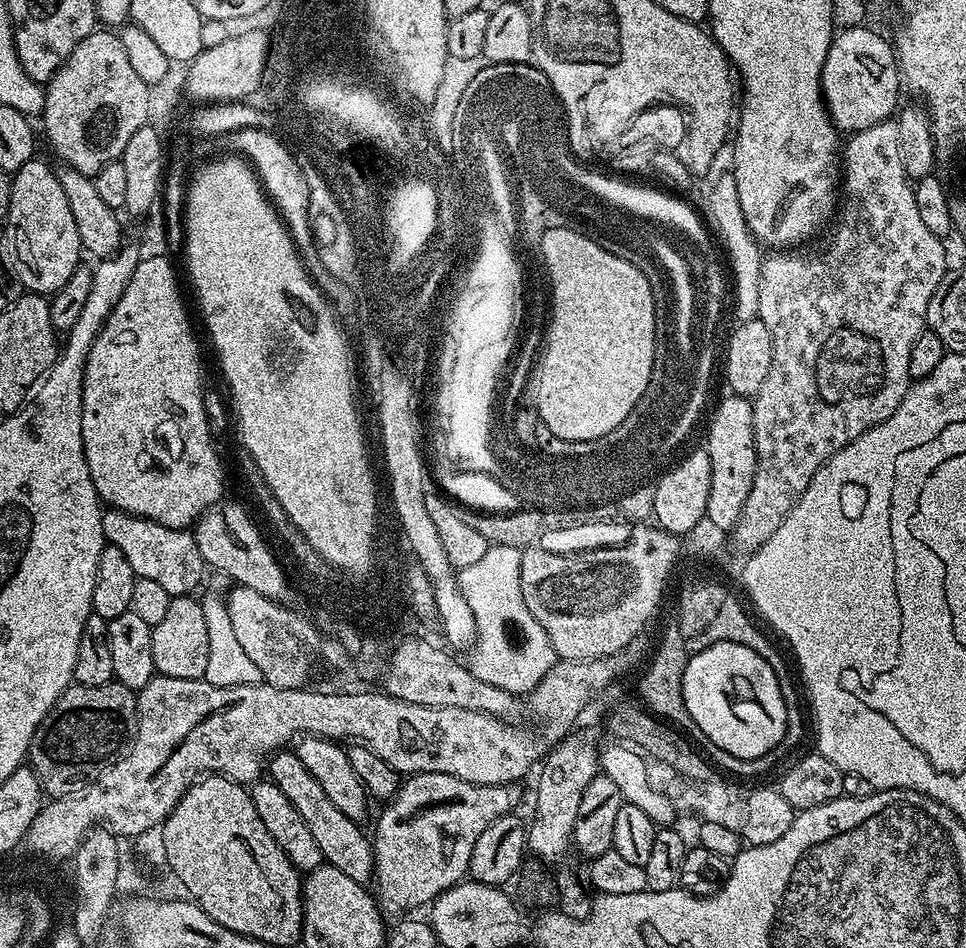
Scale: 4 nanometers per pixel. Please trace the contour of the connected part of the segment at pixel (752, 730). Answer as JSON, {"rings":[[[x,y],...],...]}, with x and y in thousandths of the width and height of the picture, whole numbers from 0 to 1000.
{"rings":[[[743,677],[736,679],[712,693],[708,708],[706,732],[709,733],[710,748],[718,764],[738,790],[746,789],[752,795],[766,801],[789,800],[790,796],[810,783],[815,768],[814,741],[811,739],[801,707],[792,695],[787,694],[776,681],[764,677]]]}

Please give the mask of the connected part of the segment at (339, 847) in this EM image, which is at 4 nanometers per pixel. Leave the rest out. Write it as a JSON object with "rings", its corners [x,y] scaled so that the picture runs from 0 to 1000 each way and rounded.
{"rings":[[[302,791],[283,793],[275,802],[275,819],[284,829],[288,829],[288,833],[292,833],[292,838],[296,838],[296,842],[300,842],[300,850],[313,859],[313,867],[317,867],[325,888],[329,888],[329,897],[333,897],[335,910],[354,918],[358,926],[366,926],[366,930],[380,934],[386,927],[389,915],[382,879],[380,882],[370,866],[358,863],[358,859],[354,859],[354,854],[342,846],[329,821],[317,812],[313,800],[308,800]]]}

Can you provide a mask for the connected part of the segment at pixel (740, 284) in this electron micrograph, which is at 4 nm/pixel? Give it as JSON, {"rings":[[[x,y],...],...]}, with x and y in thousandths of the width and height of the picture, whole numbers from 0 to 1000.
{"rings":[[[749,179],[749,182],[742,188],[741,195],[733,207],[733,228],[736,244],[748,269],[749,266],[754,269],[754,278],[758,282],[758,295],[762,299],[761,336],[763,339],[782,338],[785,333],[785,310],[787,309],[785,293],[789,285],[789,262],[778,250],[778,244],[775,243],[772,230],[768,226],[768,213],[764,213],[764,196],[757,180]]]}

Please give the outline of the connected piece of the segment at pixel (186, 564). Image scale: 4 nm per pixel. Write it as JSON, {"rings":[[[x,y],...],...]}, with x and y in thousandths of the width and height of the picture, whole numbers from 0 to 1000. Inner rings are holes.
{"rings":[[[112,538],[106,546],[106,563],[111,573],[126,580],[126,585],[135,592],[141,609],[157,611],[167,616],[172,627],[178,630],[200,628],[213,604],[209,584],[205,584],[205,572],[198,560],[168,555],[158,549],[137,544],[134,540]]]}

